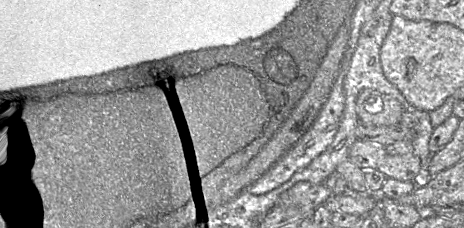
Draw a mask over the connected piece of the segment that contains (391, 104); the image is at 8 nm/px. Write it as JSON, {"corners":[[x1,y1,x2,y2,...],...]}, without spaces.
{"corners":[[365,89,357,98,357,115,365,123,397,124,401,122,403,111,398,100,375,89]]}

